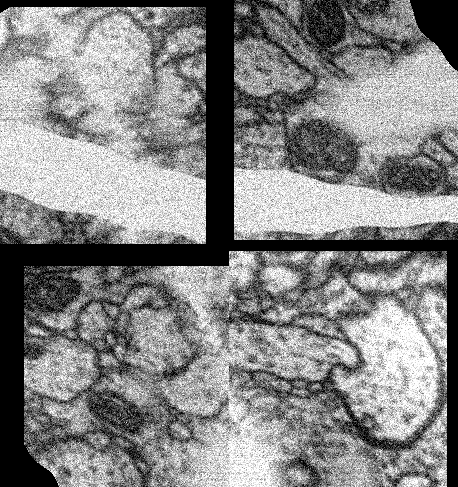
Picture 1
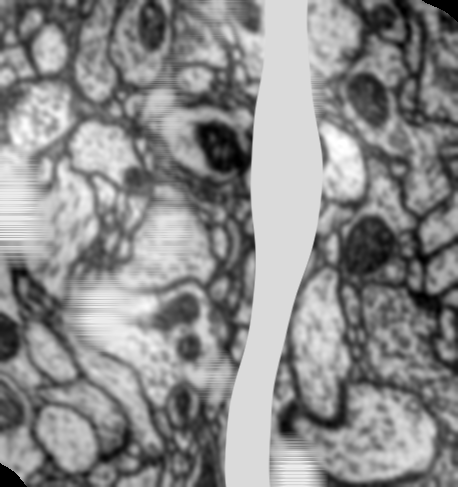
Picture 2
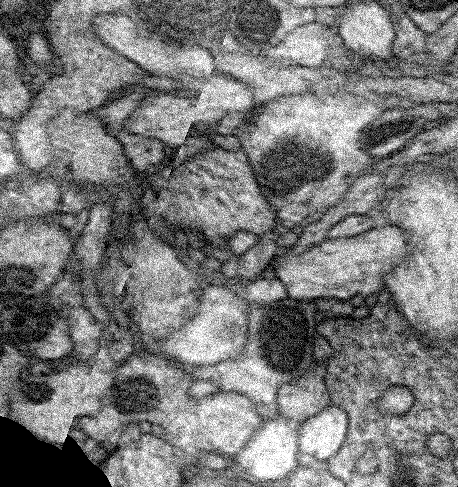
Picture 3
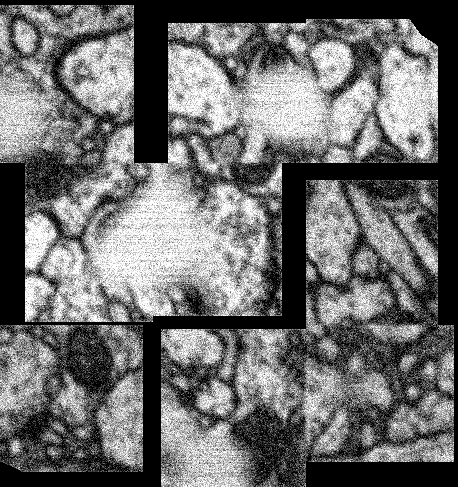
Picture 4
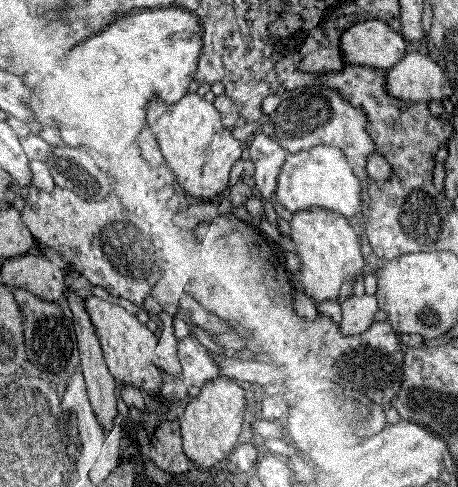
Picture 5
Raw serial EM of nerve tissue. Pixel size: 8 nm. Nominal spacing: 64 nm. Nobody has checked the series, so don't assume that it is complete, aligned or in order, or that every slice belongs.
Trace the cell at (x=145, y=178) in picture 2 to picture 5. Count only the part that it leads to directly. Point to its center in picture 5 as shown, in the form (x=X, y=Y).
(x=211, y=424)

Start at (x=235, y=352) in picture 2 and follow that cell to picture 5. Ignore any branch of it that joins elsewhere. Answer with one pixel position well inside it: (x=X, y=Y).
(x=151, y=151)

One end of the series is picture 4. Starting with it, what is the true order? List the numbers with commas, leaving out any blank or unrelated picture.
4, 5, 1, 3, 2

